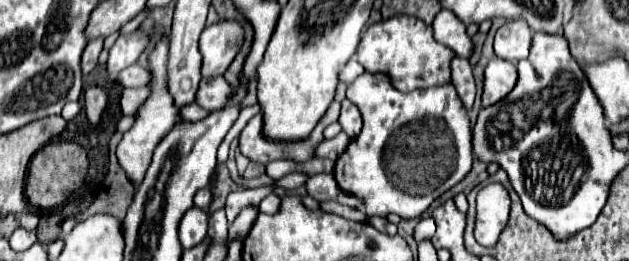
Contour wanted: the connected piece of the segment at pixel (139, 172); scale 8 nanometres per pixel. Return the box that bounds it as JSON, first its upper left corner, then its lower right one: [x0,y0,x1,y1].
[117,39,175,185]

